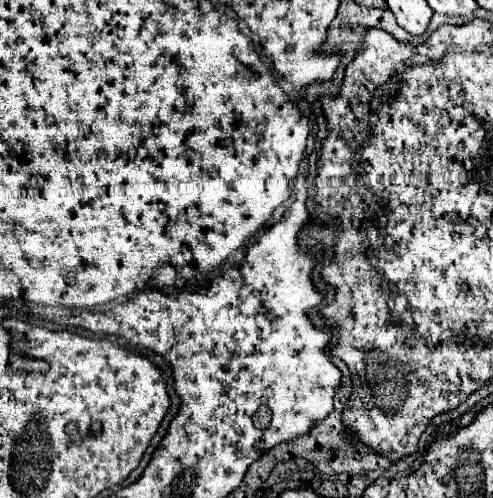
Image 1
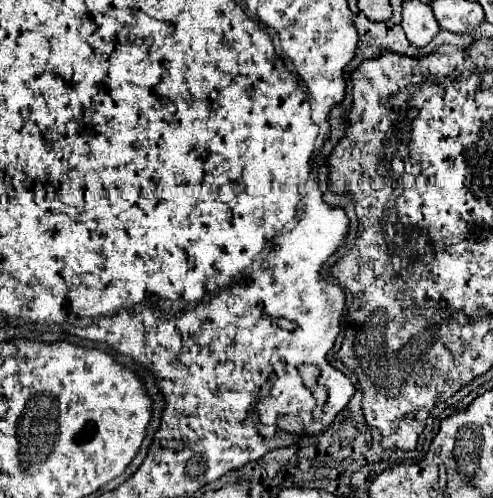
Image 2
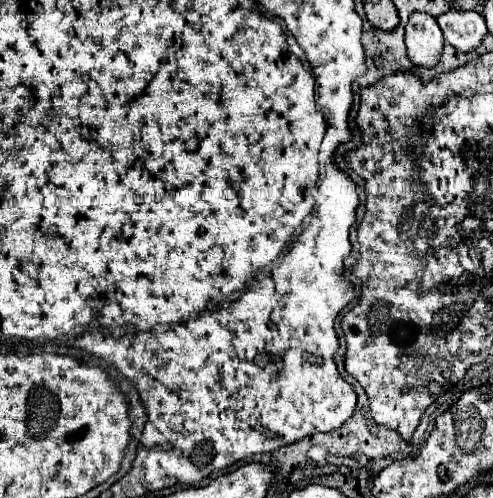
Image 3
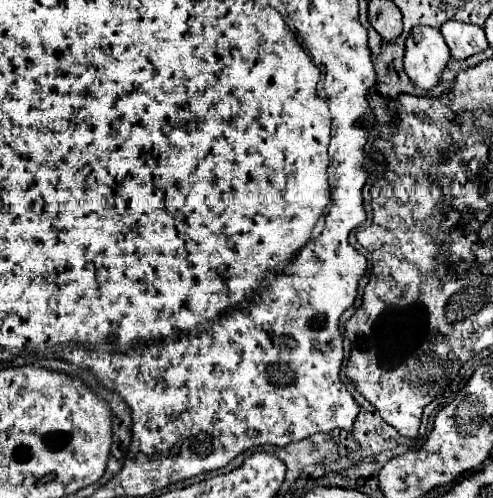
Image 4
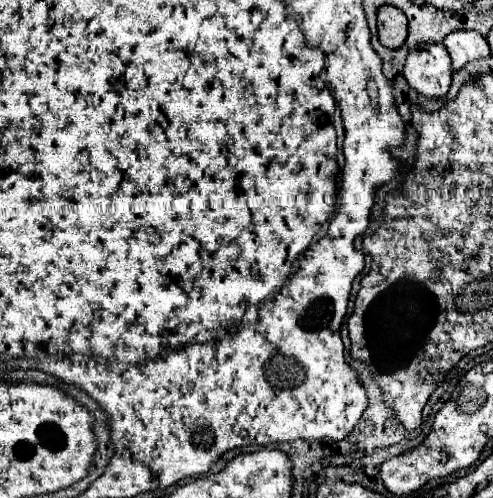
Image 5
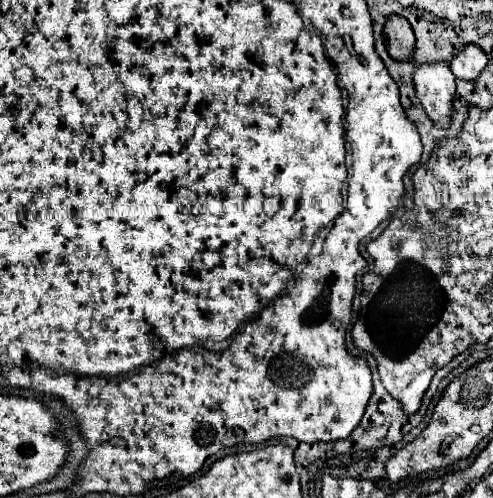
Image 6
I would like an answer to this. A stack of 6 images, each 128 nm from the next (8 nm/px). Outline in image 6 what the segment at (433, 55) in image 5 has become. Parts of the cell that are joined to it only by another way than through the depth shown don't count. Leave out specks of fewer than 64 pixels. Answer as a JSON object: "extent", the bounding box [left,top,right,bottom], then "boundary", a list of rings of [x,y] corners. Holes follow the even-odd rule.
{"extent":[412,62,456,128],"boundary":[[[424,62],[412,74],[416,96],[428,116],[442,128],[448,126],[452,114],[452,98],[456,92],[454,74],[444,62]]]}

